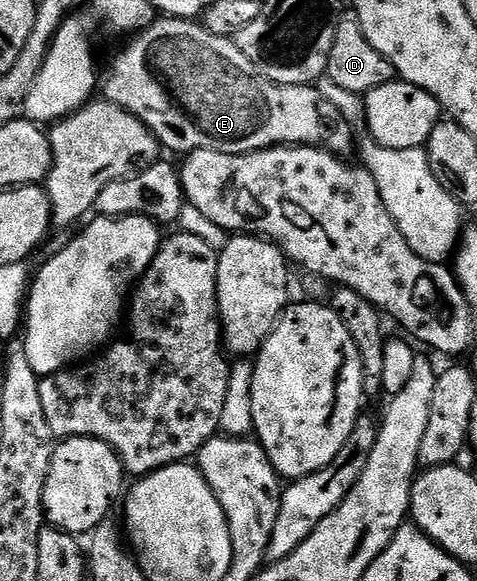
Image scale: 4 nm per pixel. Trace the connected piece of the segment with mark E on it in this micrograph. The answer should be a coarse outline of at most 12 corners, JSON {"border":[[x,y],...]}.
{"border":[[158,17],[100,95],[170,151],[251,155],[356,139],[317,86]]}

